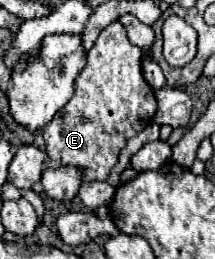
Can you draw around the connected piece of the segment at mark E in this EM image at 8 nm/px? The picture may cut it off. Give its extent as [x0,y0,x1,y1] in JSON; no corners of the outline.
[44,22,156,182]

